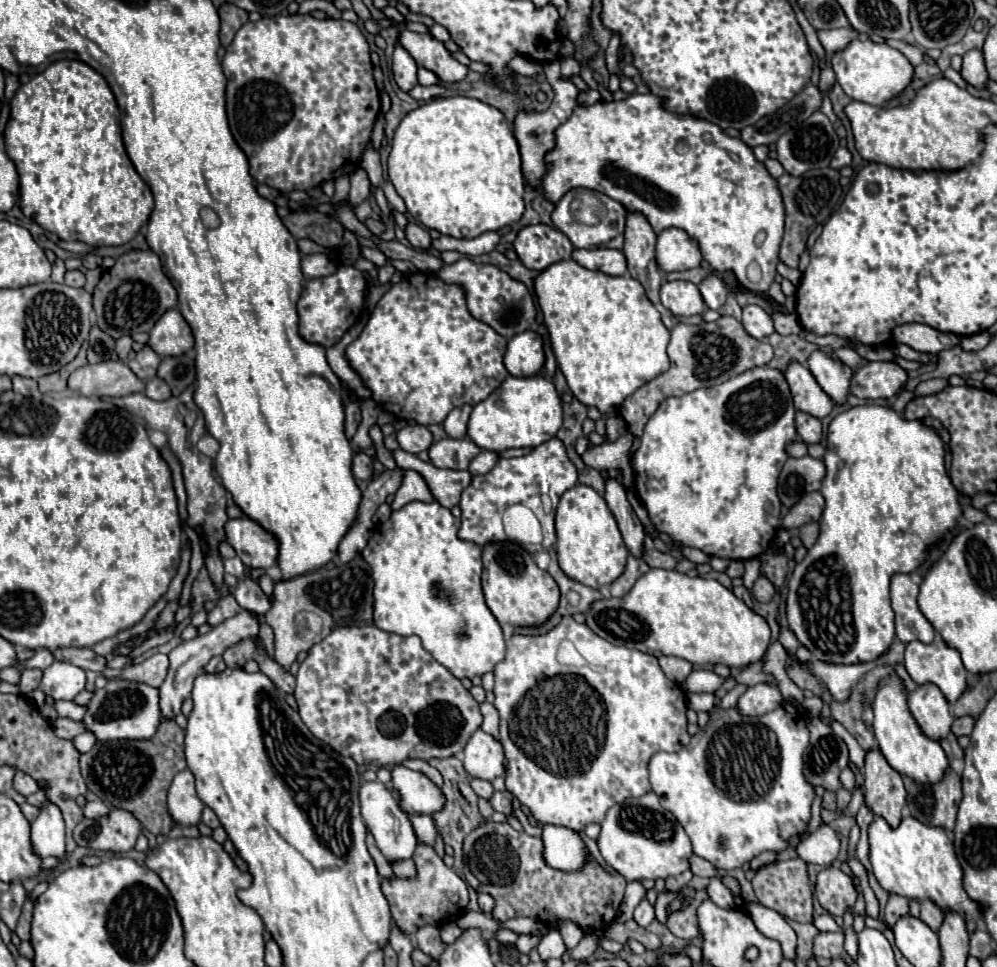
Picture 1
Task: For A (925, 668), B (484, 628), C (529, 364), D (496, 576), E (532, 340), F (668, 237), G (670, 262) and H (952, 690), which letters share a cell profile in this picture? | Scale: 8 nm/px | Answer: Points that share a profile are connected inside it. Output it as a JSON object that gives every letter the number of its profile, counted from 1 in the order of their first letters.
{"A":1,"B":2,"C":3,"D":4,"E":3,"F":5,"G":5,"H":1}

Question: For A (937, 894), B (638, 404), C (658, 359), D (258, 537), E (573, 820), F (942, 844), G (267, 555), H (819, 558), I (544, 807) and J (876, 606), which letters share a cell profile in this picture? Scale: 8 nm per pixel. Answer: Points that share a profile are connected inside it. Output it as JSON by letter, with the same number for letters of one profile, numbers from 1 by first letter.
{"A":1,"B":2,"C":3,"D":4,"E":5,"F":1,"G":4,"H":6,"I":5,"J":6}

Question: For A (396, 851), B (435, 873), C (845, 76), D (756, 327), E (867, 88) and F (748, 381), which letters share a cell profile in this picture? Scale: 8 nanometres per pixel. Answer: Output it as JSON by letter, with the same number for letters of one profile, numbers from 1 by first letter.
{"A":1,"B":2,"C":3,"D":4,"E":3,"F":5}

